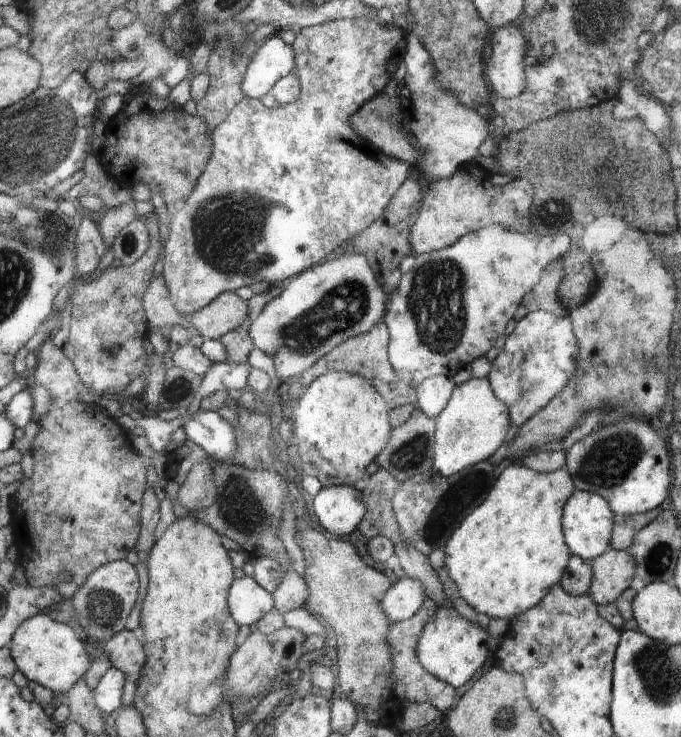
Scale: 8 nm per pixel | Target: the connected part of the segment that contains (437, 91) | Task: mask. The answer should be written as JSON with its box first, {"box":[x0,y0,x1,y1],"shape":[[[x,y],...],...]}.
{"box":[399,32,488,182],"shape":[[[413,32],[407,38],[403,71],[405,77],[399,92],[404,118],[402,128],[421,156],[416,173],[428,182],[450,178],[460,168],[460,164],[466,164],[478,152],[488,136],[488,122],[474,107],[460,102],[452,91],[447,91],[437,81],[436,68],[429,51],[422,46],[422,42]]]}

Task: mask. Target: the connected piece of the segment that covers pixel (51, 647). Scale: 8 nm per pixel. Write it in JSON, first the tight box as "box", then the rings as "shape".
{"box":[13,611,92,694],"shape":[[[44,611],[29,618],[16,631],[13,638],[13,657],[19,670],[29,679],[51,689],[54,694],[69,694],[90,670],[92,654],[88,653],[85,640],[82,639],[77,625],[54,620]]]}

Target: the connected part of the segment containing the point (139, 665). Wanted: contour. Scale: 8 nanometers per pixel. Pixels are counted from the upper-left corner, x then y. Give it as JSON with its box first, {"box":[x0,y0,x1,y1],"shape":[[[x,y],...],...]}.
{"box":[105,629,147,678],"shape":[[[124,629],[106,644],[105,650],[114,666],[121,668],[128,678],[142,675],[147,665],[147,652],[138,631]]]}

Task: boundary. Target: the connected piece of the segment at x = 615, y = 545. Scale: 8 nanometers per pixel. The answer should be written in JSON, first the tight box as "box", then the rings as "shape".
{"box":[610,508,660,551],"shape":[[[660,508],[646,514],[626,515],[617,514],[613,521],[613,538],[610,548],[626,551],[631,550],[637,532],[640,532],[649,522],[660,514]]]}

